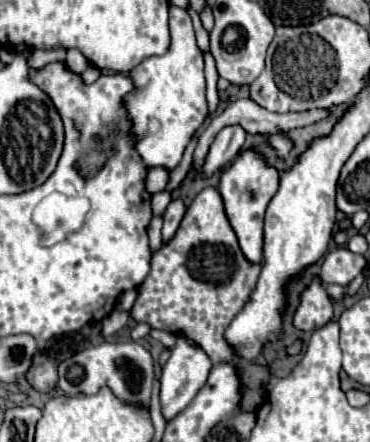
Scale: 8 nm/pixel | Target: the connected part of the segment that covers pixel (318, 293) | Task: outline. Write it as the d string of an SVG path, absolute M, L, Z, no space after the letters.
M313 277L311 285L299 297L299 305L293 315L293 325L301 331L315 331L323 327L327 321L331 321L331 317L333 317L333 303L329 301L325 283L319 277Z

